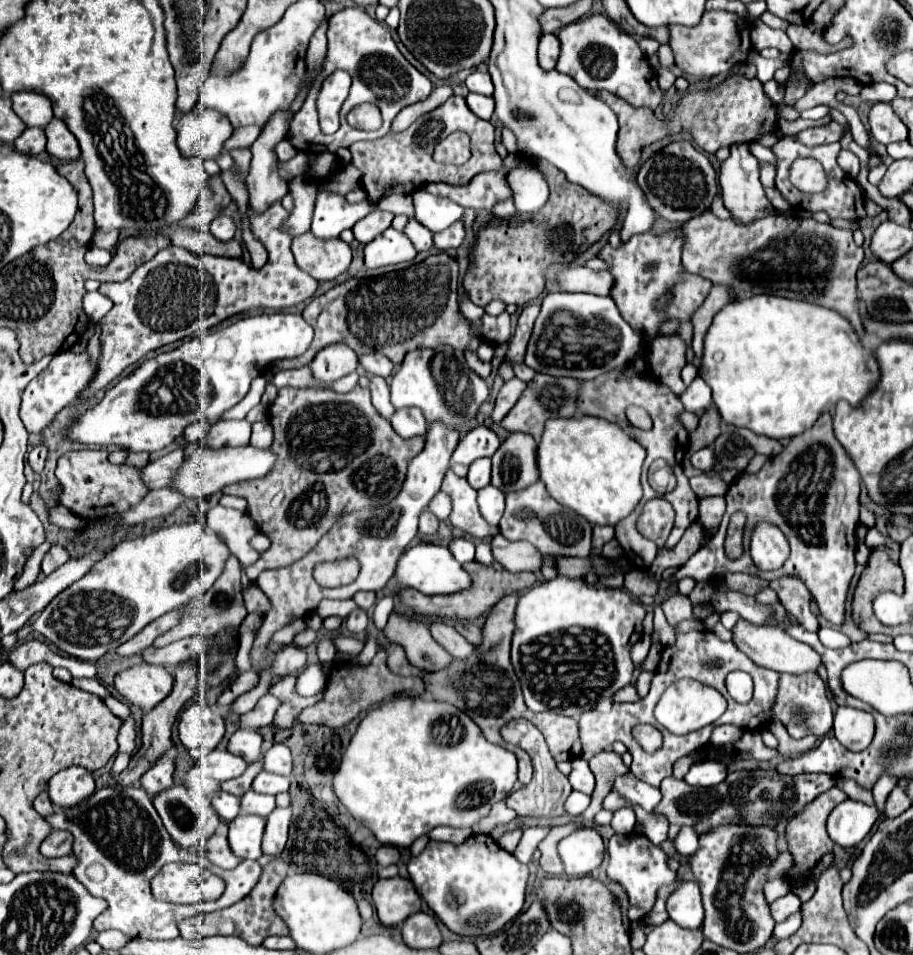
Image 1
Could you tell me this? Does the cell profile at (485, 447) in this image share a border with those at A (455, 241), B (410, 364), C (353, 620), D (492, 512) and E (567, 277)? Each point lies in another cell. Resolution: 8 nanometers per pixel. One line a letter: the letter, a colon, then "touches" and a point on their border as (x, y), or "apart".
A: apart
B: touches (469, 431)
C: apart
D: apart
E: apart

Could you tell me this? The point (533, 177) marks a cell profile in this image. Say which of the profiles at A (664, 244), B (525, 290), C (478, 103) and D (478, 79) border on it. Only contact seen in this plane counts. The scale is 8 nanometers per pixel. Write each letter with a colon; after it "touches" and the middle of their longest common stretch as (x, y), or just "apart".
A: apart
B: touches (544, 181)
C: apart
D: apart

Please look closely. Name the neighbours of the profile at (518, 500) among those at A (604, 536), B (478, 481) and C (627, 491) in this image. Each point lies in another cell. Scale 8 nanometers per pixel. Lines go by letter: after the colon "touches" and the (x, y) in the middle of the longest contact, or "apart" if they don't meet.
A: touches (591, 540)
B: apart
C: touches (563, 504)

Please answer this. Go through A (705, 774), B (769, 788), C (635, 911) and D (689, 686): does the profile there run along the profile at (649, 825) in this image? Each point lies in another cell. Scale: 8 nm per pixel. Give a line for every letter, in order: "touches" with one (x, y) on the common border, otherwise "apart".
A: apart
B: touches (665, 818)
C: touches (648, 838)
D: apart

